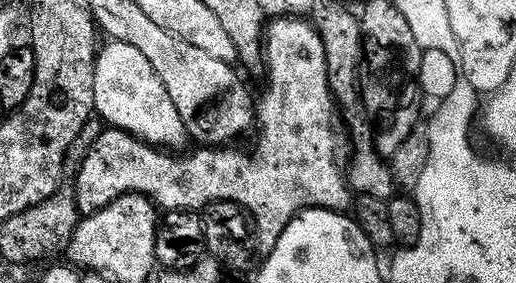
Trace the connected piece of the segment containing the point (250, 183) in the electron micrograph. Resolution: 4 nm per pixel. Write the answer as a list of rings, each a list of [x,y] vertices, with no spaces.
[[[277,16],[266,25],[262,56],[267,63],[269,60],[276,64],[276,73],[269,78],[264,93],[258,96],[258,103],[255,105],[255,123],[258,127],[255,129],[256,149],[252,156],[247,156],[240,148],[232,148],[234,146],[196,146],[193,147],[193,152],[188,152],[185,156],[171,156],[171,151],[148,144],[120,128],[105,127],[98,138],[94,138],[74,177],[76,209],[80,215],[94,214],[104,206],[110,206],[110,202],[114,202],[119,196],[131,192],[147,196],[160,210],[200,210],[205,204],[212,204],[215,200],[233,200],[248,211],[252,218],[252,227],[256,229],[259,251],[266,254],[274,250],[274,242],[278,242],[282,230],[286,230],[289,222],[302,210],[331,208],[334,212],[347,213],[354,204],[354,191],[348,184],[345,161],[340,161],[340,143],[344,136],[340,133],[340,120],[336,117],[336,97],[328,85],[326,50],[322,46],[322,38],[307,19],[299,16]]]

